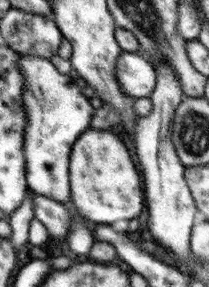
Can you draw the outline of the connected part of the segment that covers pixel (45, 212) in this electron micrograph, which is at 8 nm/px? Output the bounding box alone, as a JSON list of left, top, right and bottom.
[27,188,72,240]

